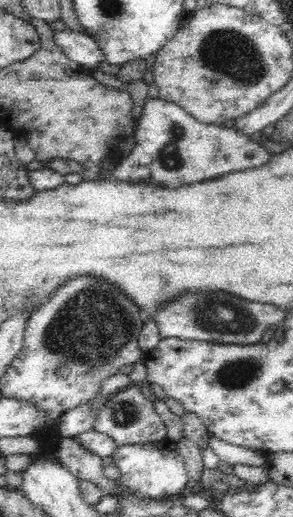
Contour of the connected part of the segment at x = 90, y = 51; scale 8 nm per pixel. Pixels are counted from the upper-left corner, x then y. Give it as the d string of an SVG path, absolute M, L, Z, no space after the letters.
M56 30L53 38L56 45L63 49L66 57L80 65L95 69L98 63L103 62L103 53L97 41L84 32Z

